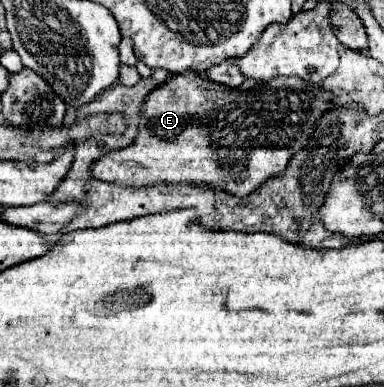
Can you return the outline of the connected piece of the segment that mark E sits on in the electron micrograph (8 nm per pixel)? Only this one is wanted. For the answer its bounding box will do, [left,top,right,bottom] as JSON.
[93,73,333,197]

